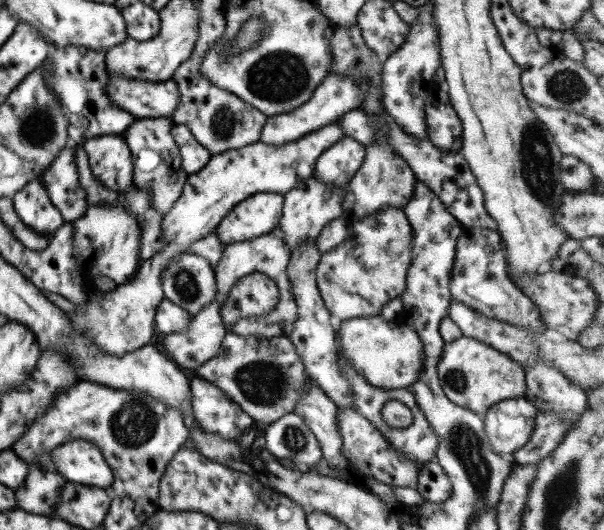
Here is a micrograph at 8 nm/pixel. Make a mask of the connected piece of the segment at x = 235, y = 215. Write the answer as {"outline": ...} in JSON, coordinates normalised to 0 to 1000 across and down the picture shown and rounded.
{"outline":[[[422,364],[386,391],[358,430],[366,460],[416,453],[460,432],[470,368]]]}

